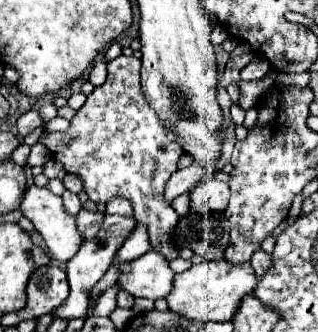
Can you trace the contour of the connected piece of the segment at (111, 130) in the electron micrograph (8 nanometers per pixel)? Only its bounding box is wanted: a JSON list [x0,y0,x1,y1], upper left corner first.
[40,56,184,260]

